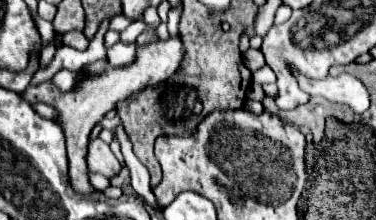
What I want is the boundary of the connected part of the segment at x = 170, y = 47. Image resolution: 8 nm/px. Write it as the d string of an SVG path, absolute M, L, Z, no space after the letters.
M168 37L166 41L158 39L158 41L150 41L148 45L138 47L136 51L136 59L124 67L110 67L106 69L102 75L96 75L96 79L84 79L84 83L80 83L80 91L60 91L52 81L44 81L36 87L28 87L22 97L30 103L50 103L60 111L60 125L64 129L66 135L66 149L68 149L68 161L70 161L70 181L72 187L80 193L92 193L92 185L88 181L88 165L86 165L86 153L88 153L88 123L94 125L104 117L104 113L108 113L110 109L114 109L114 105L126 97L130 97L136 91L142 91L144 87L152 87L162 83L164 79L168 79L170 75L174 75L174 71L180 67L180 61L184 57L184 47L182 47L182 39L176 37Z

